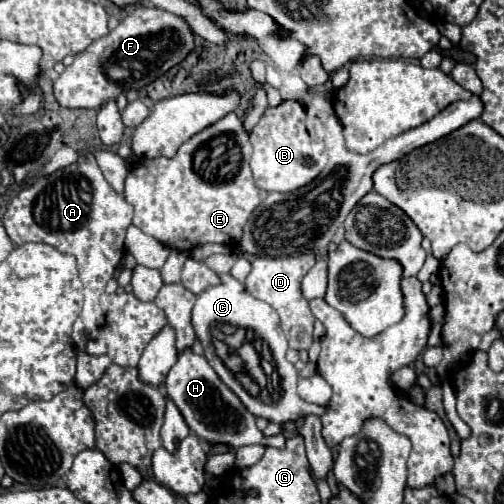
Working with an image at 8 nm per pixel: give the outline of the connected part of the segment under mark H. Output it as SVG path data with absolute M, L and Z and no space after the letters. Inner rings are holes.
M185 348L177 362L171 366L165 378L167 396L181 410L187 426L205 442L229 442L229 446L239 448L247 444L263 444L273 448L285 448L285 436L265 436L255 426L253 414L241 406L239 398L217 378L215 370L205 362L205 356L193 354L191 348Z

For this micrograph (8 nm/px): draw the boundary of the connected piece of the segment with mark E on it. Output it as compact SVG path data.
M231 112L219 122L195 134L191 140L187 140L179 148L175 158L153 158L153 160L139 162L139 166L135 166L129 172L125 180L125 192L123 192L125 200L135 208L133 224L173 250L189 252L207 242L235 246L241 238L241 230L249 214L267 196L265 190L255 186L251 168L249 168L249 158L251 158L249 136L243 130L241 120Z

